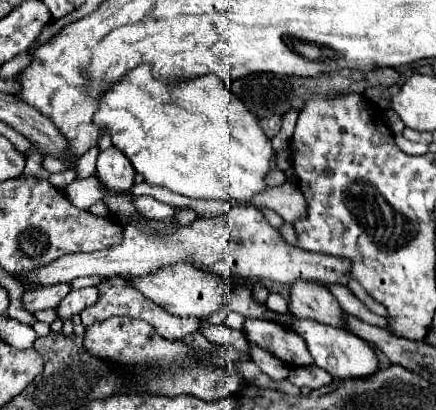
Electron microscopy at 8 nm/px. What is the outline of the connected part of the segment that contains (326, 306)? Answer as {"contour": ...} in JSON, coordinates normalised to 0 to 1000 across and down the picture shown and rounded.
{"contour":[[[686,678],[663,693],[663,712],[663,761],[677,771],[791,800],[791,761],[745,698]]]}

